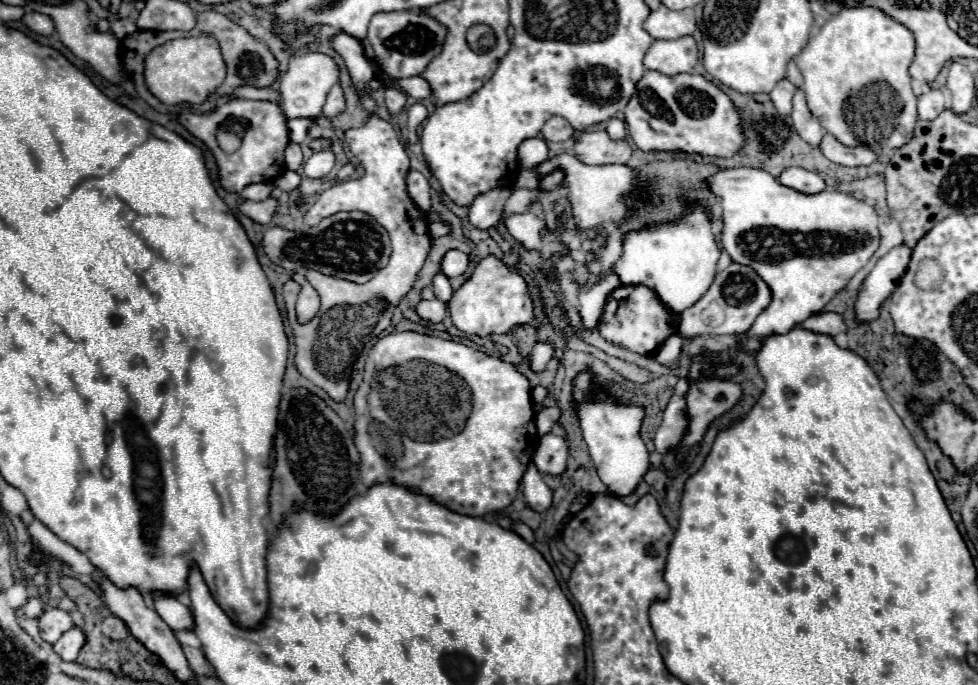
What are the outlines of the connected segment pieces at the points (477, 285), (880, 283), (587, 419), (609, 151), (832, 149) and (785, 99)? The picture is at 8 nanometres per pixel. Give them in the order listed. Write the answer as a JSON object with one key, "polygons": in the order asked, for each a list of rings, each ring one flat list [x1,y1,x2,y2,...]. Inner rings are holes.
{"polygons":[[[492,254,482,258,476,264,472,276,452,294,448,310,454,326,460,332,474,334,480,338,490,334,508,334,514,326,520,324,530,324,534,328,540,328,540,322,534,316,534,304,526,280]],[[896,246,874,264,856,298,858,320,874,320,878,316,882,302,892,294,898,278,904,274,910,262,910,252,912,250,908,246]],[[582,372,574,380,574,400,578,406,578,418,580,428,584,434,584,440,590,450,590,458,596,464,600,480,608,486,608,492,614,496,630,496,646,472,652,468,650,452,644,446,640,438,640,424,644,418,644,410,638,406,620,406,612,402,604,392,598,394,598,398,588,398,590,392,590,372]],[[606,130,576,132,576,156,584,164,628,164,632,150,626,140,610,140]],[[824,134,824,140,820,142,820,152,840,164,840,166,868,166,876,160,876,152,870,150,868,146,856,146,856,148,848,148,844,144,840,144,834,136]],[[784,78,784,80,780,80,780,82,774,86,774,90,770,92,770,98,772,98,772,102,774,102,774,106,776,106,776,110,778,110,780,114,790,114,794,90,796,90,796,86,794,86,790,80]]]}

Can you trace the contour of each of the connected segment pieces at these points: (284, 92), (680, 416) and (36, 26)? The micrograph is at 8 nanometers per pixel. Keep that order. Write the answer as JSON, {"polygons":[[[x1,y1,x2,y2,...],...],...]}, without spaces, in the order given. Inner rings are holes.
{"polygons":[[[296,54,290,58,288,70,280,78,280,106,286,118,310,118,316,120,322,114,322,106,328,90,338,82,338,68,326,54]],[[680,378,680,382,676,384,676,392,664,410,664,420,654,436,656,452,668,452,682,441,688,428,688,418,684,410,684,394,688,388,689,381,686,378]],[[28,12,22,22,34,32,34,34,40,34,40,36,52,36,54,34,54,24,52,24,52,18,50,16,44,16,40,12]]]}

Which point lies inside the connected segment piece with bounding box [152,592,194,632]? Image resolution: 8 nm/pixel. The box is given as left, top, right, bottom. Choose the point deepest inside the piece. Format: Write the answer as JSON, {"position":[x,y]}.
{"position":[177,616]}

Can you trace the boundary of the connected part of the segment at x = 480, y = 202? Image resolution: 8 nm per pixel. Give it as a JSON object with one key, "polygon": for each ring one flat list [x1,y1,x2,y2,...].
{"polygon":[[494,188,486,194,474,198,469,206,468,220,480,230,488,230,498,226,504,214,506,198,512,194,512,188]]}

